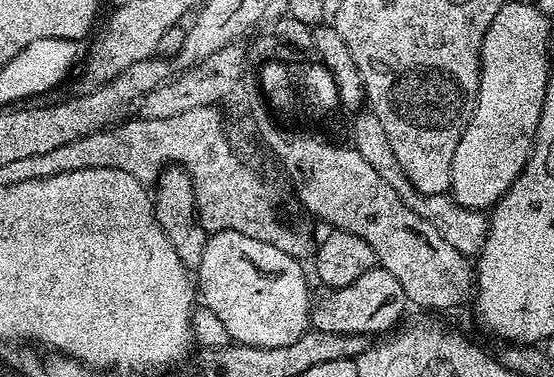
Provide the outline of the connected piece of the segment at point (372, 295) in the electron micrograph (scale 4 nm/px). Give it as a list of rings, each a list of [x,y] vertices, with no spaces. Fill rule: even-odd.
[[[381,268],[364,272],[360,280],[352,280],[352,284],[344,288],[322,288],[319,291],[319,294],[317,291],[313,295],[310,303],[310,324],[320,332],[375,336],[374,334],[382,334],[385,330],[393,331],[399,325],[398,317],[408,310],[400,280],[396,280],[392,272]]]

